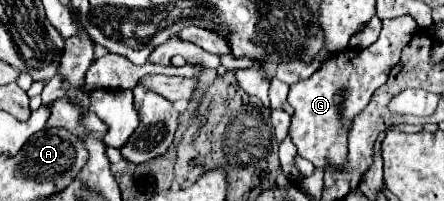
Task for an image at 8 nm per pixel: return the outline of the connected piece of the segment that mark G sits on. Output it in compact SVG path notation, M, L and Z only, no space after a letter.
M412 16L384 20L380 38L372 46L332 54L332 58L326 60L318 72L290 86L288 104L294 108L290 136L302 158L310 160L322 170L326 166L344 164L348 148L346 134L352 118L370 102L376 88L386 82L392 66L396 66L400 60L400 50L408 44L408 36L412 34L416 34L416 20Z

